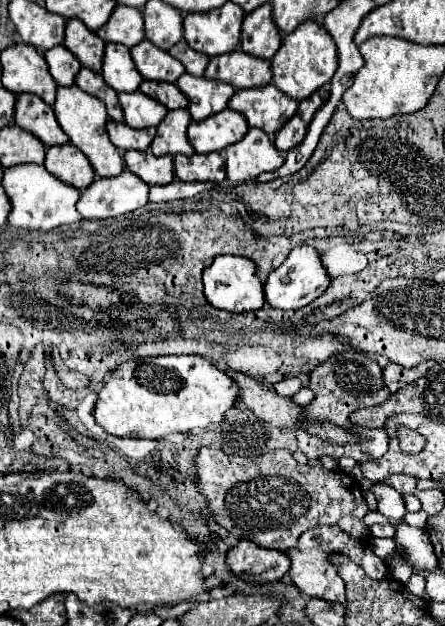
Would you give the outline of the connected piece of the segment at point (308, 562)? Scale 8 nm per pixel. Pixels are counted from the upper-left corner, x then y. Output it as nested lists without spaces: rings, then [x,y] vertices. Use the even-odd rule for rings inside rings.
[[[316,526],[306,530],[300,538],[298,544],[292,546],[290,550],[286,550],[286,556],[290,558],[292,566],[290,566],[290,578],[294,582],[294,586],[304,594],[304,596],[316,596],[316,598],[324,598],[328,602],[346,602],[346,594],[344,594],[344,580],[340,578],[340,574],[336,572],[336,568],[326,560],[328,552],[342,552],[344,556],[348,556],[350,560],[356,560],[356,564],[360,564],[364,568],[364,572],[370,578],[376,580],[384,580],[388,578],[388,568],[384,564],[384,560],[376,558],[368,546],[368,542],[364,540],[354,540],[352,536],[348,536],[344,530],[340,530],[338,526]]]

